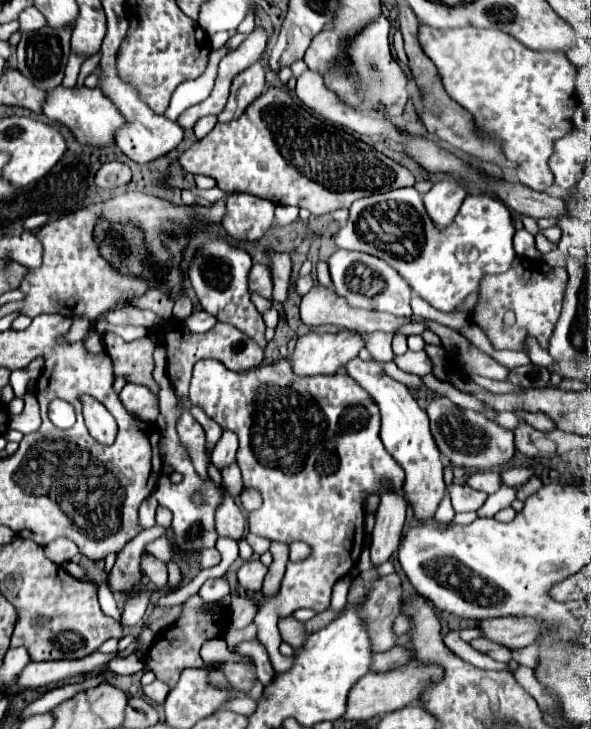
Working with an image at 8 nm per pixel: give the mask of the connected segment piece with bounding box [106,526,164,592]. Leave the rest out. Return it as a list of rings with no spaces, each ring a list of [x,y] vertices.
[[[152,526],[150,530],[142,530],[134,540],[130,540],[124,550],[118,552],[116,564],[106,574],[106,584],[114,592],[130,592],[134,586],[140,584],[142,572],[140,572],[140,556],[144,552],[144,546],[150,540],[156,540],[164,534],[162,526]]]

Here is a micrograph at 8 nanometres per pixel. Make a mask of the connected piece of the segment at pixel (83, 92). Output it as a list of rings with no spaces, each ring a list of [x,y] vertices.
[[[74,86],[74,88],[50,88],[46,90],[46,100],[42,104],[42,112],[66,128],[70,128],[80,144],[90,146],[104,146],[114,142],[114,132],[124,124],[122,114],[116,110],[116,106],[100,92],[100,88],[86,88],[86,86]]]

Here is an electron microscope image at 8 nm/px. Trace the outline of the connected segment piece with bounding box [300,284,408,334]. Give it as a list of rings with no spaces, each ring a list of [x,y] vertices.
[[[316,284],[310,292],[306,292],[302,296],[302,304],[300,304],[300,318],[304,324],[308,326],[322,326],[322,324],[334,324],[334,326],[342,326],[342,328],[352,328],[352,330],[362,330],[362,332],[390,332],[394,334],[396,328],[400,324],[406,324],[406,318],[398,318],[386,312],[376,312],[376,310],[362,310],[362,308],[350,308],[346,304],[346,300],[342,300],[342,296],[338,296],[332,288],[324,288],[320,284]]]

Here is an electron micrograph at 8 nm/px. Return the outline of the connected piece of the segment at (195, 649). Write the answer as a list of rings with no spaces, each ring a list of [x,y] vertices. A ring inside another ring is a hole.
[[[200,596],[188,598],[184,602],[182,618],[170,628],[170,634],[168,634],[168,630],[160,632],[154,640],[154,646],[146,654],[146,668],[152,668],[156,678],[166,682],[170,688],[176,686],[182,670],[186,670],[186,668],[204,668],[206,666],[200,658],[200,646],[204,644],[204,640],[216,638],[224,630],[224,622],[220,622],[220,612],[222,610],[216,610],[212,614],[200,614],[198,608],[202,608],[204,604],[206,602],[202,602]]]

